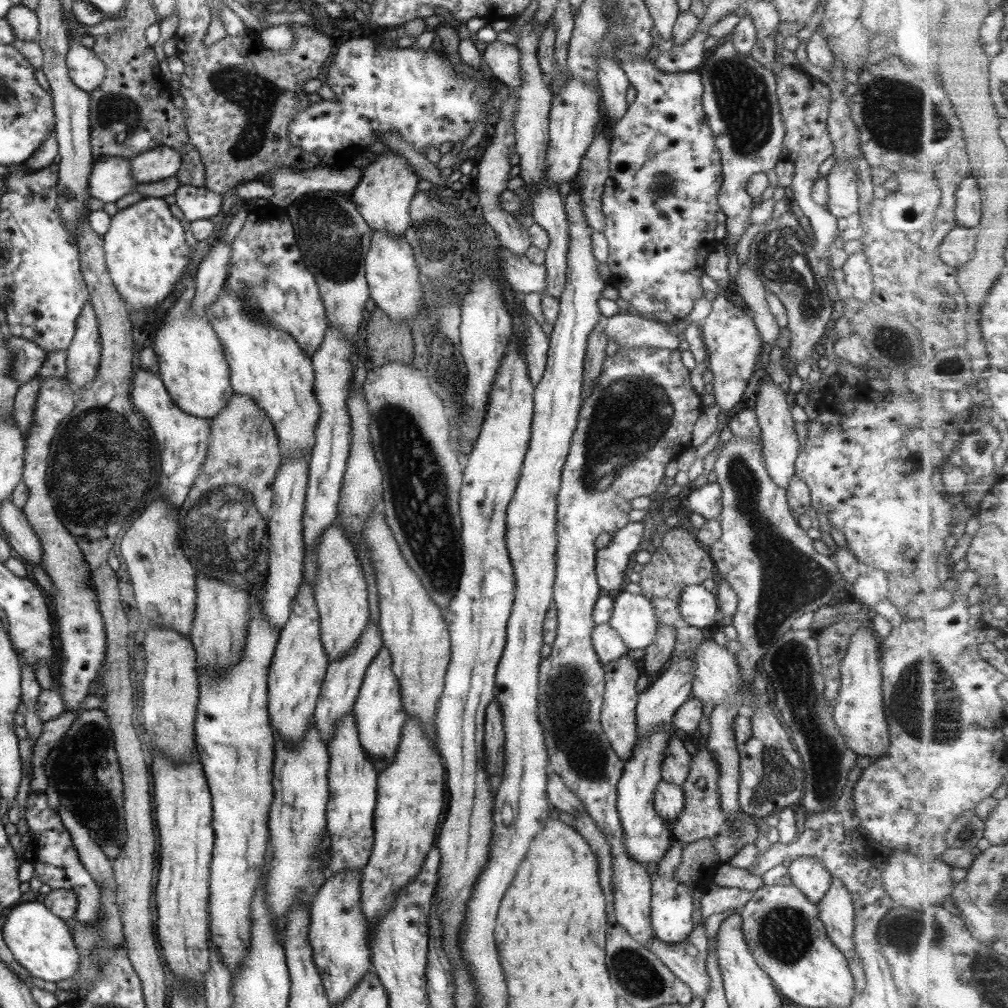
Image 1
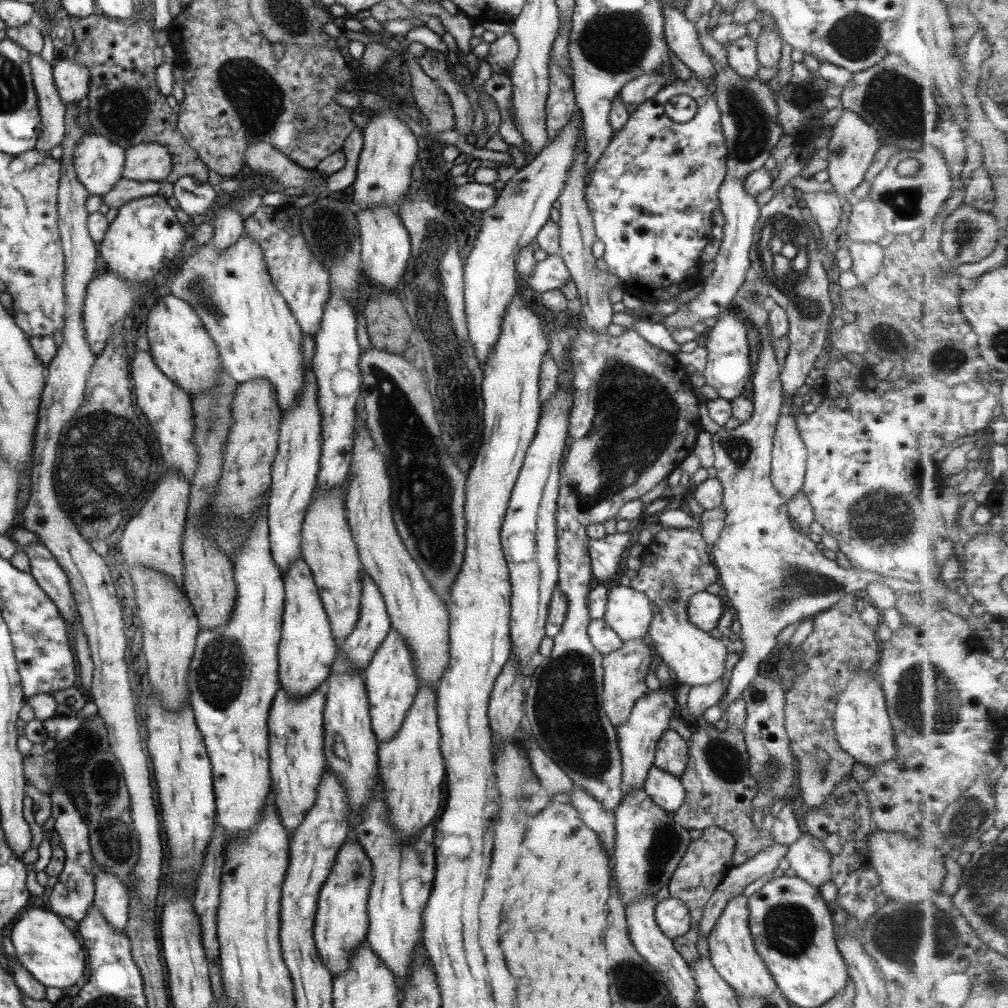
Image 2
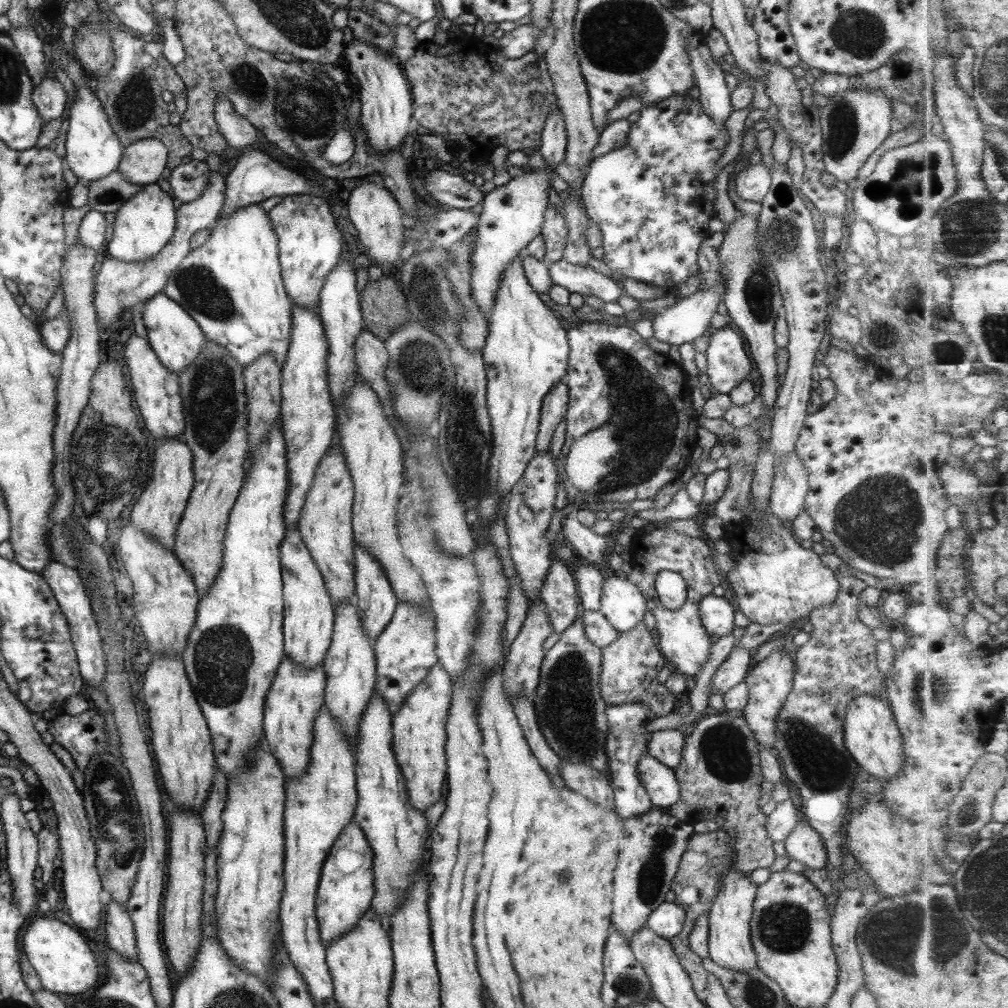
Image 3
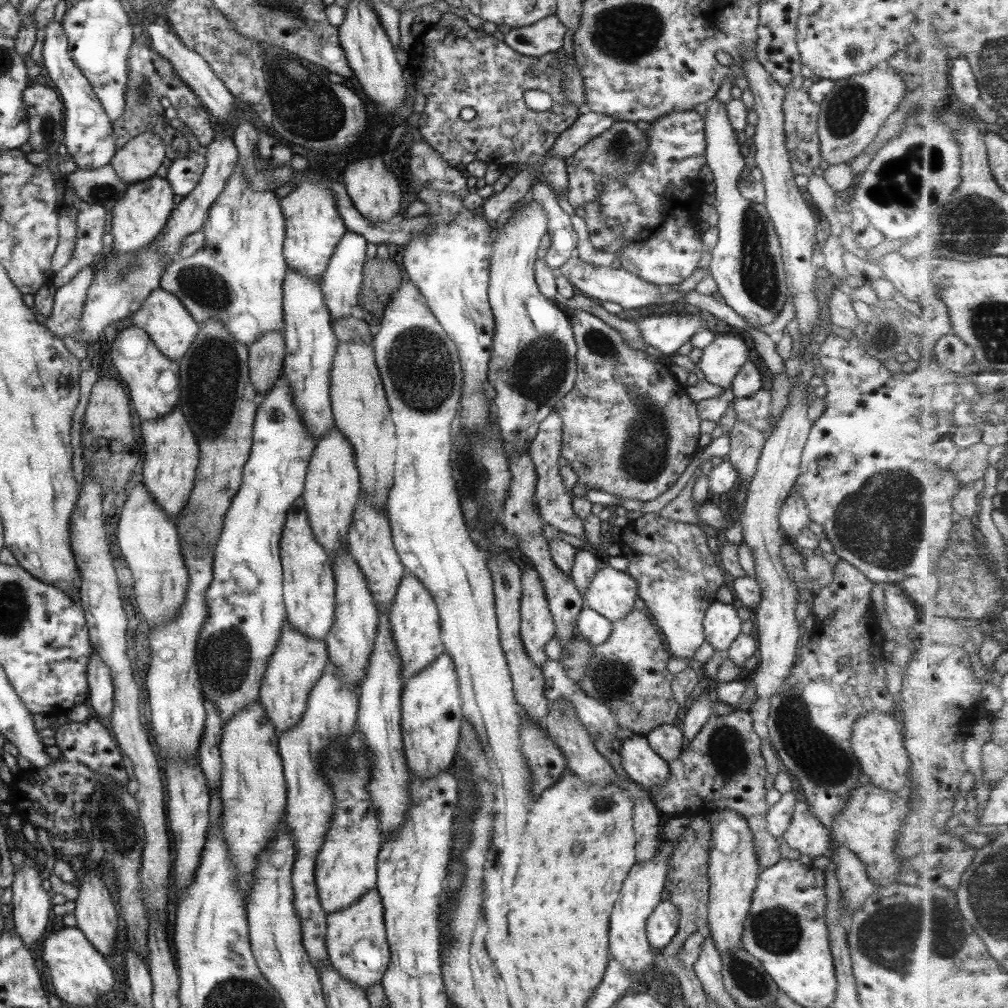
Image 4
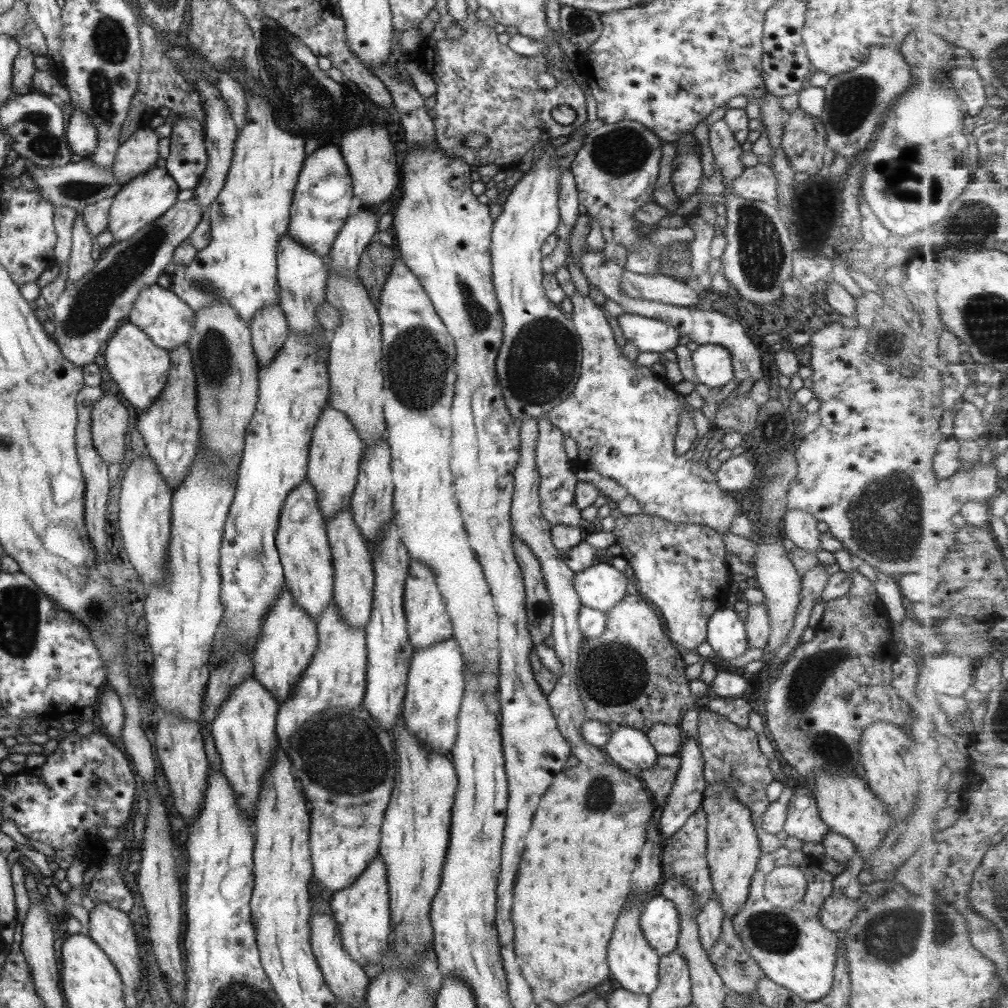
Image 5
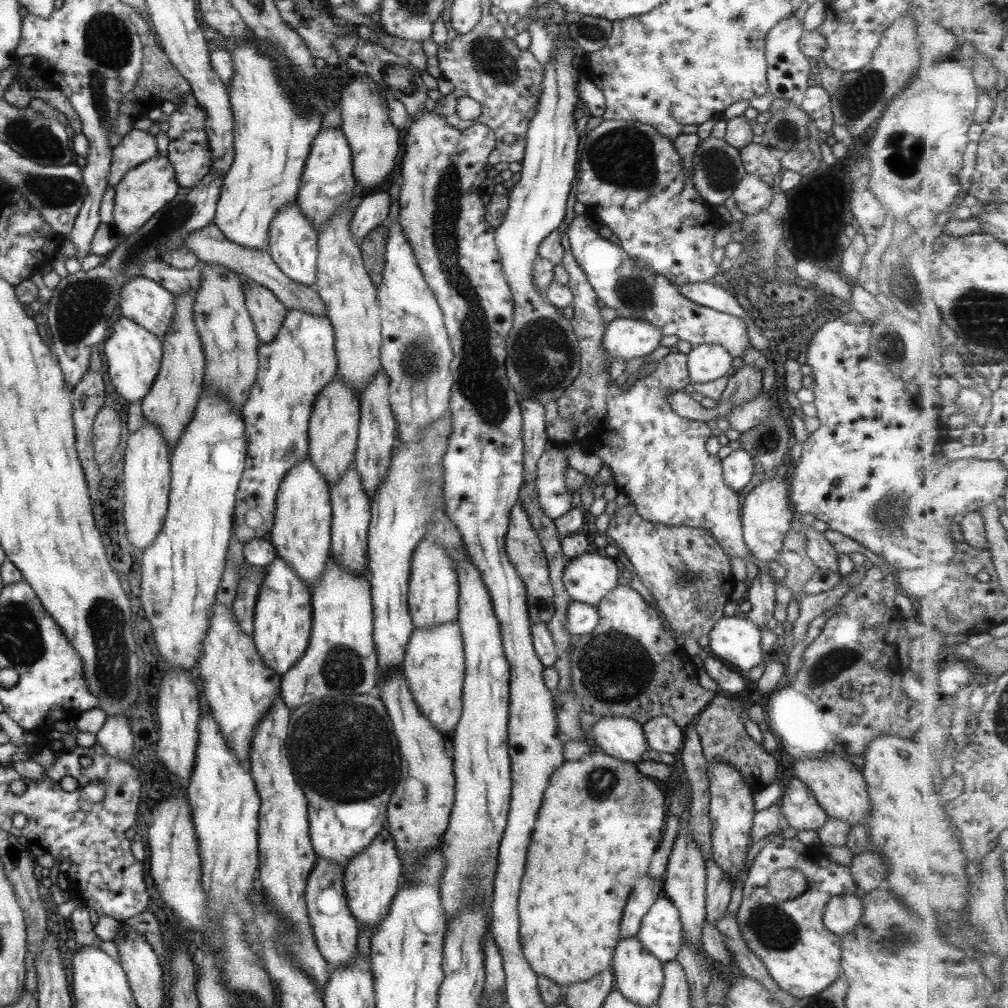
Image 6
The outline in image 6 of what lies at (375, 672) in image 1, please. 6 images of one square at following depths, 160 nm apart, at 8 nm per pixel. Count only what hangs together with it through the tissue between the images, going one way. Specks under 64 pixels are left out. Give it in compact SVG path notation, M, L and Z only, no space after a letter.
M422 538L414 548L408 574L406 603L413 629L429 629L441 623L456 623L458 619L458 580L450 560L436 543Z

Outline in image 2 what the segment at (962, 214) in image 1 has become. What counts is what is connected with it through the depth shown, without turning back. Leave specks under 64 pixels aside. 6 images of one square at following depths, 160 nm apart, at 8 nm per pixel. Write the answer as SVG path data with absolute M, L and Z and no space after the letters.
M987 167L975 169L965 187L964 204L972 204L981 212L988 212L994 207L995 189Z

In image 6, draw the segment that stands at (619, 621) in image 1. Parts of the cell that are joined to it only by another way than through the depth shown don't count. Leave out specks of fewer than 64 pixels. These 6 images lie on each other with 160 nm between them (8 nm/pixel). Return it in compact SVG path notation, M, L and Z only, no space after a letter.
M588 552L567 560L562 572L565 592L572 600L594 607L618 585L617 578L619 570L610 557Z

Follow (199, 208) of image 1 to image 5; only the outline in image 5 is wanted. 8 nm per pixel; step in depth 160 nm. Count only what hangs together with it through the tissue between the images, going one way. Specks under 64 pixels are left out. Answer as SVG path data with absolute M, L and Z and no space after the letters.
M177 118L177 122L165 131L170 139L165 170L175 181L178 190L194 189L208 159L203 128L192 118Z

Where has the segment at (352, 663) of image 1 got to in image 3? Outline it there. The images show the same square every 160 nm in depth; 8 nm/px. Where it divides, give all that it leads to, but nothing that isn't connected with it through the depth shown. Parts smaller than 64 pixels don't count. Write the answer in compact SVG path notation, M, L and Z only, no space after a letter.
M354 545L354 600L357 614L360 615L361 627L364 634L372 642L378 634L389 624L389 620L397 606L397 599L391 590L389 581L385 578L384 570L373 560L373 557L364 550L363 546Z

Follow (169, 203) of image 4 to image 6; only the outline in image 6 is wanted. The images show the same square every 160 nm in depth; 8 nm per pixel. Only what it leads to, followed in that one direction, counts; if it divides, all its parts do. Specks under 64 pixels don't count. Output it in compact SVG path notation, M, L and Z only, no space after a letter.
M157 154L139 166L134 166L114 186L112 227L119 233L120 237L133 234L149 220L150 216L160 210L161 206L175 198L179 187L174 177L173 167L166 157Z

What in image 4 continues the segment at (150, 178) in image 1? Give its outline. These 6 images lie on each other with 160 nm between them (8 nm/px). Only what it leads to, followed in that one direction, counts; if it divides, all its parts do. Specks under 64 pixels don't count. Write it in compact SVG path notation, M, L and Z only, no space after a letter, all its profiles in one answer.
M141 133L116 150L109 161L115 174L128 185L155 175L164 158L164 142L158 134Z

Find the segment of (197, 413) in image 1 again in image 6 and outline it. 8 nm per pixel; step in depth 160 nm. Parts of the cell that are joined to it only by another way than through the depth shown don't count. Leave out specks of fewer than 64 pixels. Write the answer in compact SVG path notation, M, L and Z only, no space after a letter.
M141 275L130 278L122 286L118 304L123 317L158 339L170 327L175 310L172 294Z

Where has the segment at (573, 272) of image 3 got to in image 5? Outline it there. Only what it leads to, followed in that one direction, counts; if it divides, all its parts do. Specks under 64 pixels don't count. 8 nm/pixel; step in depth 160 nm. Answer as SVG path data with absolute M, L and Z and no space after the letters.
M623 270L618 280L618 290L631 298L644 298L669 306L691 307L698 301L698 292L673 277L655 273L635 274Z

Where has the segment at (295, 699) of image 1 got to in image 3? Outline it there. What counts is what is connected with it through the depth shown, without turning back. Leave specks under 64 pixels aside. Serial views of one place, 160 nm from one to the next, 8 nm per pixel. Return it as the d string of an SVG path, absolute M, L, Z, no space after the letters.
M296 528L287 530L280 542L280 569L284 608L282 616L284 656L303 668L320 666L330 645L334 607L325 590L321 573L309 556L309 551Z

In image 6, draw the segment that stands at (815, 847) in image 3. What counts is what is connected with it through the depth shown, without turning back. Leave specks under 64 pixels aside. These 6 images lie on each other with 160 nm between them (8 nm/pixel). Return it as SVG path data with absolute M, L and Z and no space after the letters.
M794 777L790 780L779 802L782 816L789 828L797 832L817 831L826 821L826 814L819 808L805 783Z

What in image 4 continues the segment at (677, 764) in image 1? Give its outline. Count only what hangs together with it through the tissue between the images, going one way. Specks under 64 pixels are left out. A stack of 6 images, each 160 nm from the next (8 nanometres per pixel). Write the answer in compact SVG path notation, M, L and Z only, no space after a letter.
M677 723L652 728L644 737L649 748L666 763L675 760L685 746L685 740Z

